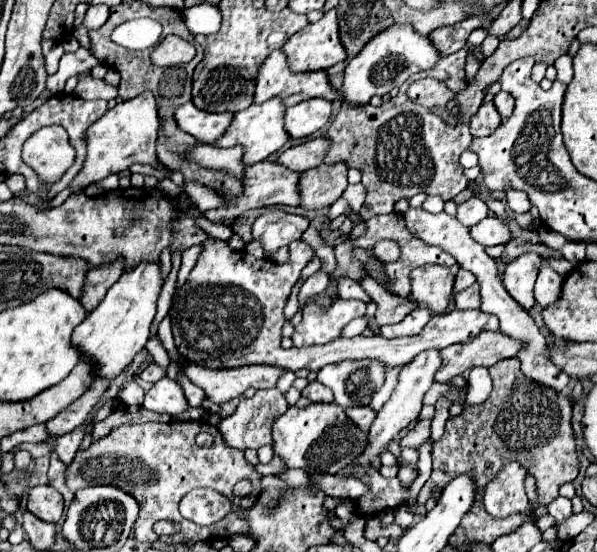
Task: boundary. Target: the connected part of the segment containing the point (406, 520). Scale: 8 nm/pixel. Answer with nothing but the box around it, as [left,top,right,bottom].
[392,509,414,529]

